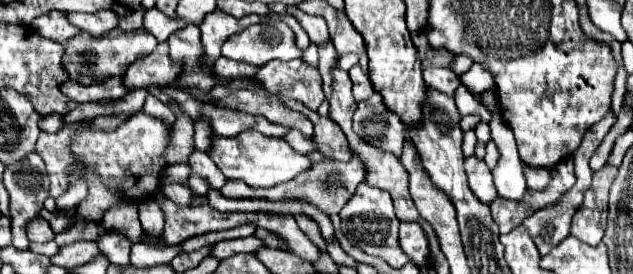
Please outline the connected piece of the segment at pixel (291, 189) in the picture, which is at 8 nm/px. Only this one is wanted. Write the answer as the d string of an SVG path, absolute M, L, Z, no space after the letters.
M352 157L346 163L320 161L312 167L312 171L304 171L304 175L298 175L296 179L290 179L288 183L280 183L272 189L254 189L240 181L228 181L220 189L220 193L226 199L266 199L266 201L296 201L296 199L300 199L304 203L312 203L326 215L334 215L346 205L346 201L354 195L358 183L362 183L362 181L364 181L364 165L356 157Z

